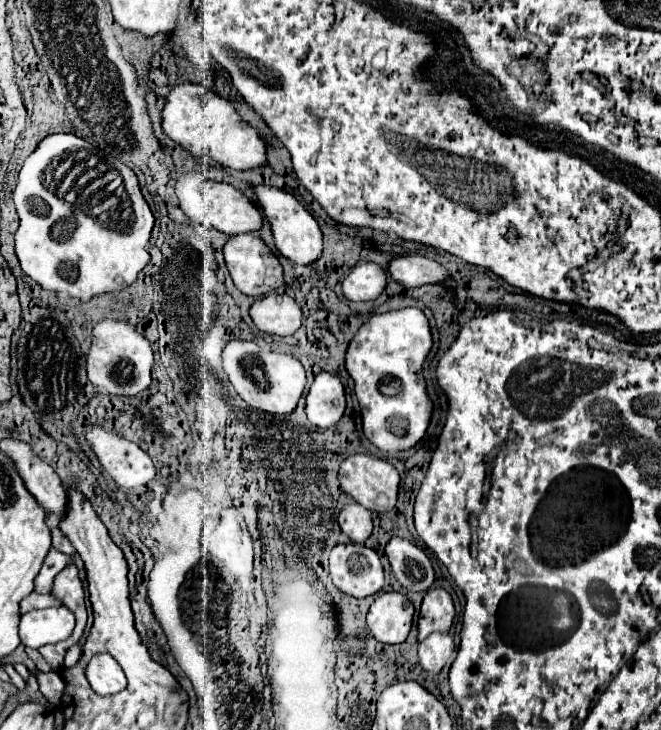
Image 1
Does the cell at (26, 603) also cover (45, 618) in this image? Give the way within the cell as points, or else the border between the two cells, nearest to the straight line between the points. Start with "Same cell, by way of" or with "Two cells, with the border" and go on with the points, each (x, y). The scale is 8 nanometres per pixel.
Two cells, with the border (21, 616), (33, 610), (63, 606)

